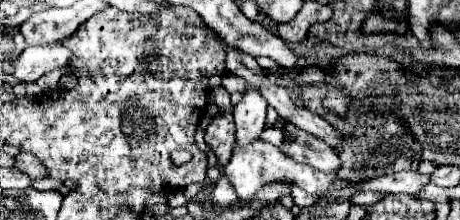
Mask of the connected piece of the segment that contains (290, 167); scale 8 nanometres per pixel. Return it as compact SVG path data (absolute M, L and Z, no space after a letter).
M262 140L250 144L248 148L234 148L230 162L222 168L222 174L230 180L230 184L234 186L238 200L250 200L254 198L254 194L270 182L290 182L300 186L304 192L308 194L324 194L328 188L344 188L346 182L338 180L336 174L322 174L320 170L314 170L308 164L298 164L292 158L284 156L280 152L280 148L266 144Z

